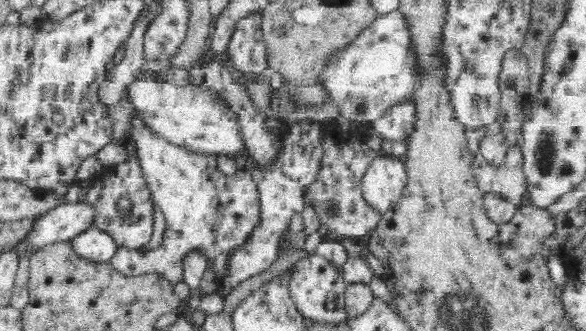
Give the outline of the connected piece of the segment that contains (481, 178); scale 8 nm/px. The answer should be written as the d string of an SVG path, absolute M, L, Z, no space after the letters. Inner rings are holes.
M467 129L468 148L473 152L471 169L477 185L484 193L501 194L505 200L509 200L519 207L527 193L527 182L523 171L524 155L520 142L509 147L503 163L499 167L490 165L479 152L481 139L488 135L485 129Z

